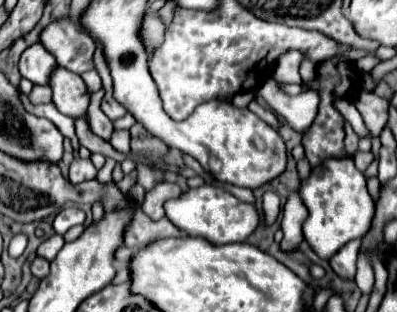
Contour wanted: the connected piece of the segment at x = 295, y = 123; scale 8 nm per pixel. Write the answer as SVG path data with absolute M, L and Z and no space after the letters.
M272 77L262 83L258 95L264 97L270 109L296 133L302 133L312 125L320 101L316 91L304 91L302 95L286 95Z

